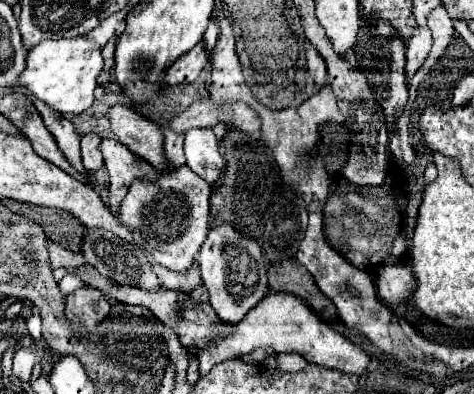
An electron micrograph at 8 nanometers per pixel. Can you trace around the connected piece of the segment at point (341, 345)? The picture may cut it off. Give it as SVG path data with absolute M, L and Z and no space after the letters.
M269 293L239 321L239 325L229 325L233 331L225 337L217 337L207 349L197 349L193 359L199 363L199 375L207 375L213 365L219 365L227 359L241 359L259 347L271 347L275 353L299 353L307 359L307 363L315 363L329 369L339 369L343 373L361 375L369 363L369 355L347 341L339 331L323 323L299 297L291 293Z

